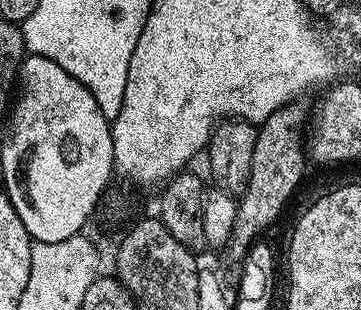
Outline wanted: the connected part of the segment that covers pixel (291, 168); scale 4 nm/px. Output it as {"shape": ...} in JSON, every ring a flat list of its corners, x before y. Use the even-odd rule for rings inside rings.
{"shape":[[300,103,283,105,274,115,259,122,252,156,252,174,244,192,239,194,232,237,228,240,226,252,232,257,243,258,250,246,259,238,263,229,268,229,280,217,288,205,292,192,304,177,306,149,300,146,300,124,304,121,304,109]]}

